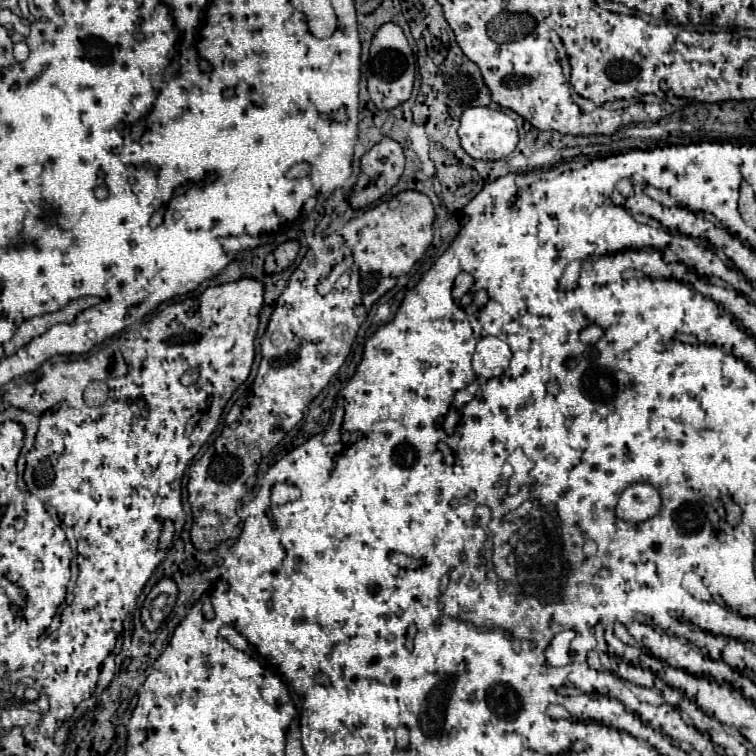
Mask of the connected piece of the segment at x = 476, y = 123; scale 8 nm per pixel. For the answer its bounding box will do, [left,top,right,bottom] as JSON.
[460,108,518,160]

